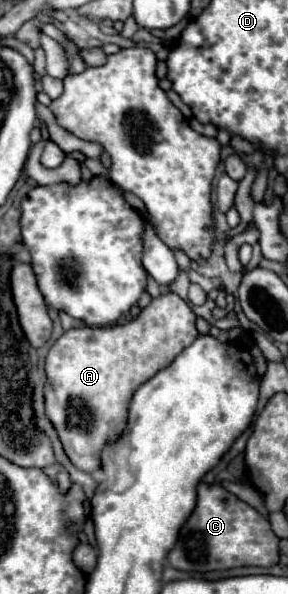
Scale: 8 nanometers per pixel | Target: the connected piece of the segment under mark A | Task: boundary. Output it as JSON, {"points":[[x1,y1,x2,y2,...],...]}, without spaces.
{"points":[[175,292,159,294,145,306,133,320,125,324,113,324,113,326,101,326,101,328,71,328,67,330,51,348,45,360,45,372,47,372,47,384,45,384,45,410,47,418,55,424,59,438,63,442,63,448,69,456,69,460,83,472,95,472,101,468,101,450,105,444,111,444,119,440,121,432,127,426,127,408,135,394,135,390,147,382,151,376,155,376,159,370,167,368,175,356,193,344,193,340,199,336,195,328,195,312,189,308,189,304,179,298]]}

